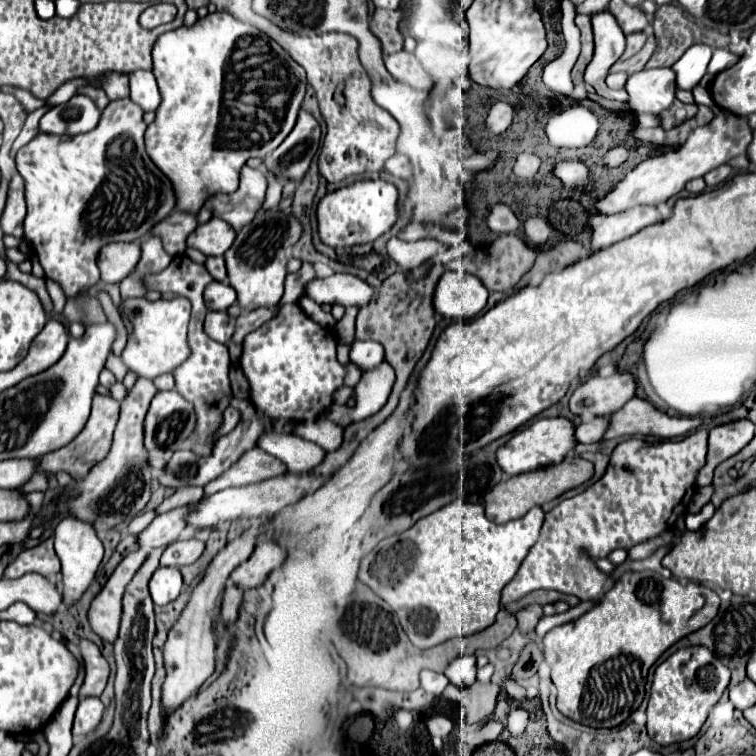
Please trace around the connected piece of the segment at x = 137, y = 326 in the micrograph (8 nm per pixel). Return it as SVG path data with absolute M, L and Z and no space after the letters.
M121 298L119 312L131 322L133 332L127 338L127 346L121 352L123 364L137 376L157 378L159 374L173 372L187 356L187 324L191 314L191 304L185 298L173 300L147 300L147 298Z

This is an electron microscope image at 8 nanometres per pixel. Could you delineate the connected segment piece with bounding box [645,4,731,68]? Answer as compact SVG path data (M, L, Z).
M665 4L657 8L653 28L655 28L657 48L645 68L673 66L681 58L681 52L685 52L685 48L699 42L709 44L713 48L727 48L731 42L729 34L721 34L717 30L697 26L683 14L681 6L673 6L673 4Z

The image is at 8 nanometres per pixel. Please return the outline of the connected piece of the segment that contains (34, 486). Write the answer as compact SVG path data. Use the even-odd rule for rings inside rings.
M37 472L37 474L33 474L33 480L29 480L29 482L21 488L21 492L23 492L23 494L29 494L29 492L33 492L33 490L45 492L47 488L49 488L49 484L47 484L47 474L45 474L45 472Z

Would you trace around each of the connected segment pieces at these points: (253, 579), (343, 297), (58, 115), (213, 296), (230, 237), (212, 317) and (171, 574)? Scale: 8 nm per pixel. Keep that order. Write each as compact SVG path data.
M259 542L255 552L251 554L251 558L245 560L243 564L239 564L231 572L231 580L241 590L257 588L265 582L265 578L269 576L271 570L275 570L283 564L283 560L285 560L285 550L281 546L277 546L273 542Z
M331 274L327 278L313 278L305 286L305 296L317 304L341 304L341 306L359 306L375 300L375 290L351 274Z
M75 94L69 102L53 106L41 118L39 130L49 134L83 134L97 126L101 110L83 94Z
M213 280L209 288L205 288L205 306L209 310L227 310L235 302L235 290L223 282Z
M211 218L205 224L199 224L187 240L187 246L203 252L205 256L223 256L235 240L235 230L225 224L225 220Z
M207 312L205 316L205 332L209 338L213 338L215 342L223 342L231 338L233 334L233 318L229 318L227 312Z
M157 568L149 580L151 598L159 606L175 600L181 592L181 586L183 586L183 580L177 568Z

